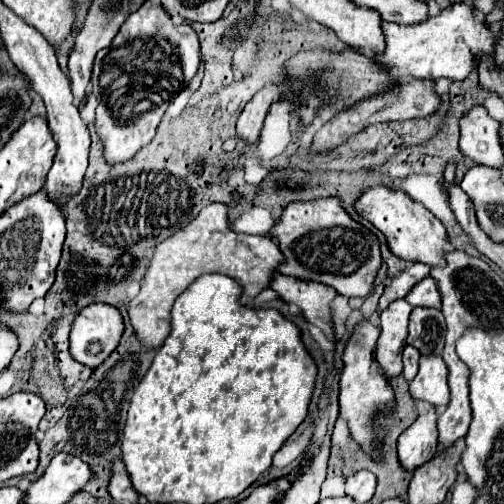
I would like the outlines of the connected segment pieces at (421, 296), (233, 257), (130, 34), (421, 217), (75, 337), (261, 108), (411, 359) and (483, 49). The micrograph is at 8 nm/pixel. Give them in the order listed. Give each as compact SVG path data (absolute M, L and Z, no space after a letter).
M426 277L422 279L408 295L406 295L406 301L412 305L412 307L434 307L434 309L440 309L440 293L436 289L436 283Z
M216 203L204 207L184 229L176 231L156 247L140 293L128 303L128 317L134 327L134 335L148 351L158 349L164 343L168 337L168 315L176 297L200 275L224 273L236 279L242 285L240 303L246 305L268 287L268 277L272 277L274 269L284 263L284 255L280 253L276 241L272 241L268 235L234 233L228 225L226 211L226 205Z
M146 1L136 13L126 19L112 45L96 55L92 73L92 93L98 99L96 131L104 143L104 155L112 165L132 159L140 147L152 141L162 115L166 113L172 99L186 87L190 77L196 73L198 63L200 43L194 29L184 23L176 25L160 5L152 5L150 1Z
M372 185L356 199L356 213L368 219L380 233L384 233L390 251L408 261L420 261L428 265L444 265L446 229L422 203L412 201L406 193L394 191L386 185Z
M92 303L86 305L74 319L72 329L70 329L70 355L80 361L86 367L96 369L102 361L106 361L106 357L116 349L120 337L124 331L124 323L122 323L122 315L118 313L116 307L108 305L108 303Z
M268 83L264 85L244 107L240 119L238 119L238 125L236 125L236 131L238 131L238 137L246 143L254 143L258 137L260 137L260 129L264 125L264 117L266 117L266 111L270 109L272 101L278 99L278 95L282 93L286 85L274 85L274 83Z
M406 345L406 347L404 347L404 355L402 355L402 361L404 361L402 377L404 377L406 381L412 381L412 377L416 375L418 359L420 359L420 351L418 351L418 349L412 349L410 345Z
M458 3L416 25L384 23L382 33L386 47L382 53L374 53L374 61L382 65L394 81L408 75L416 79L444 77L450 81L462 81L474 69L476 53L494 53L492 41L496 41L498 31L486 27L484 21L476 21L470 5Z

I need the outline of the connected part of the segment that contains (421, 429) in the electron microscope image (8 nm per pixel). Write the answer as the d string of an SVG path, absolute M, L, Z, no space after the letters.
M436 411L420 415L398 439L398 461L404 471L414 471L428 463L438 451L436 445Z

